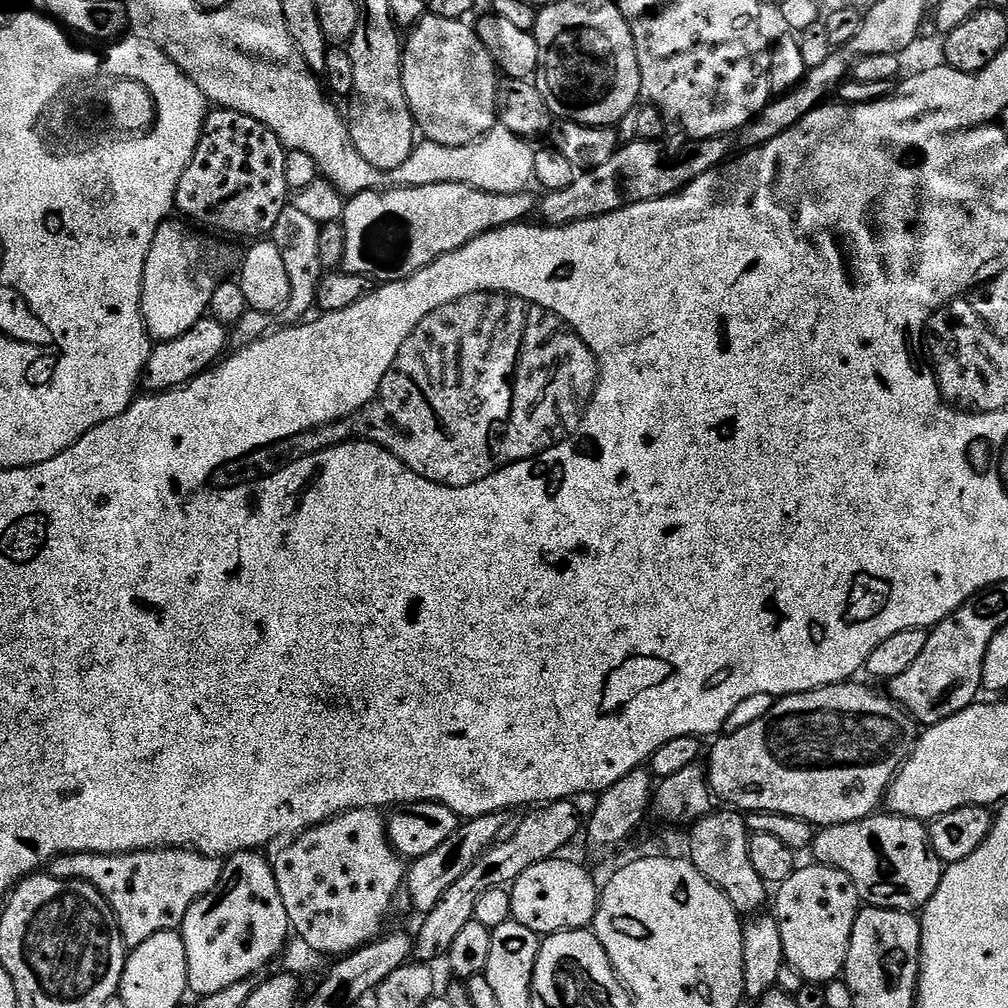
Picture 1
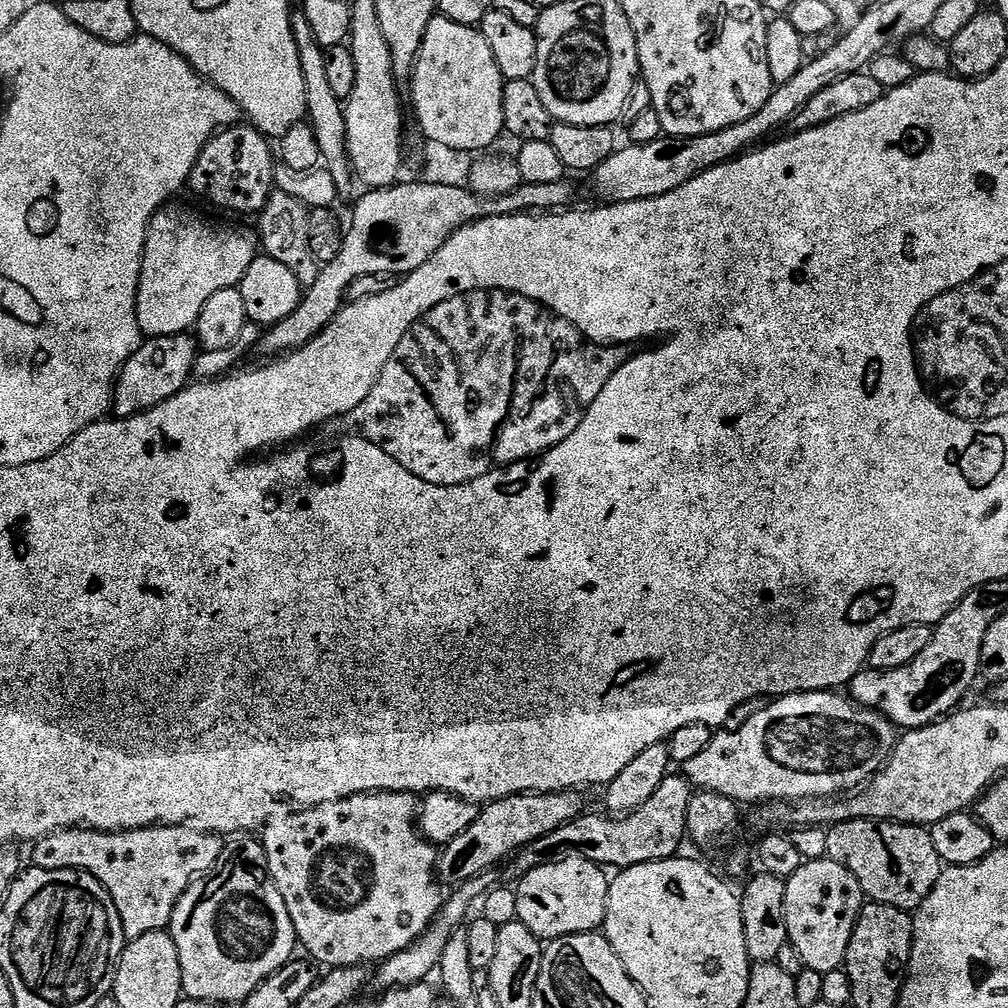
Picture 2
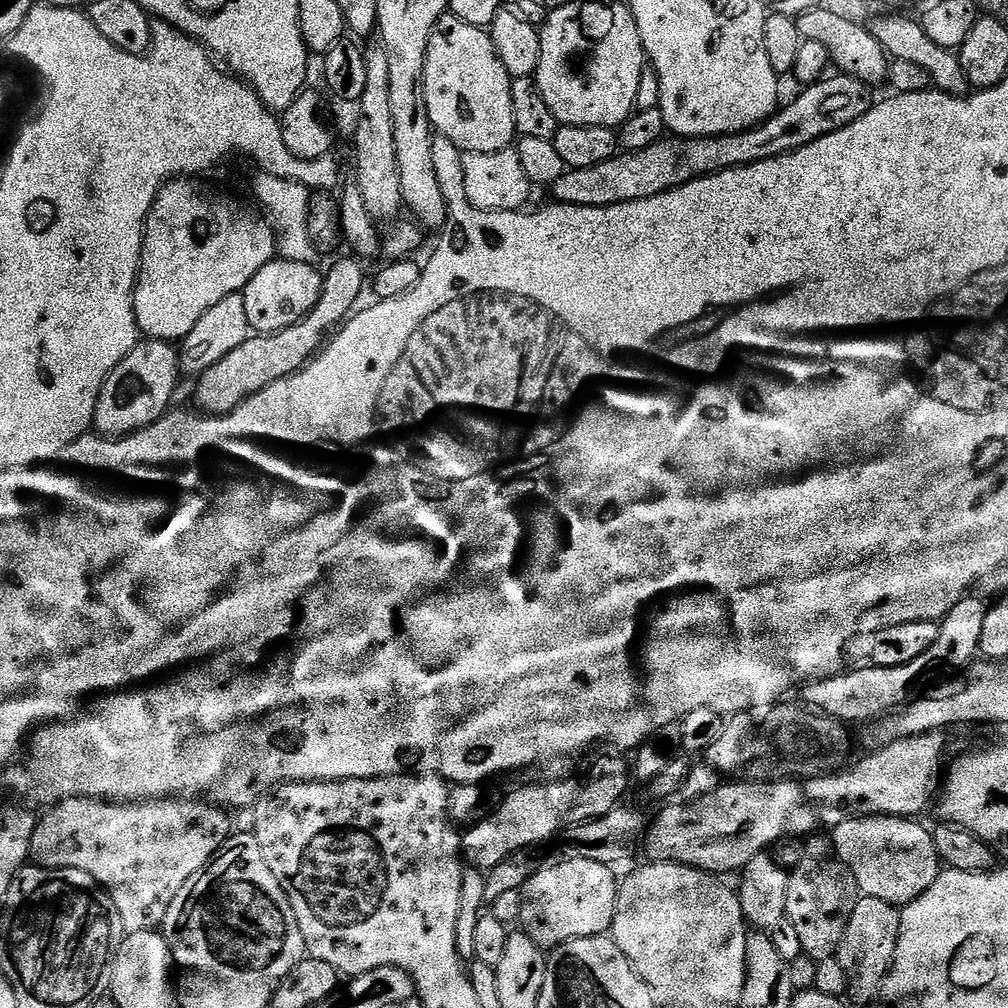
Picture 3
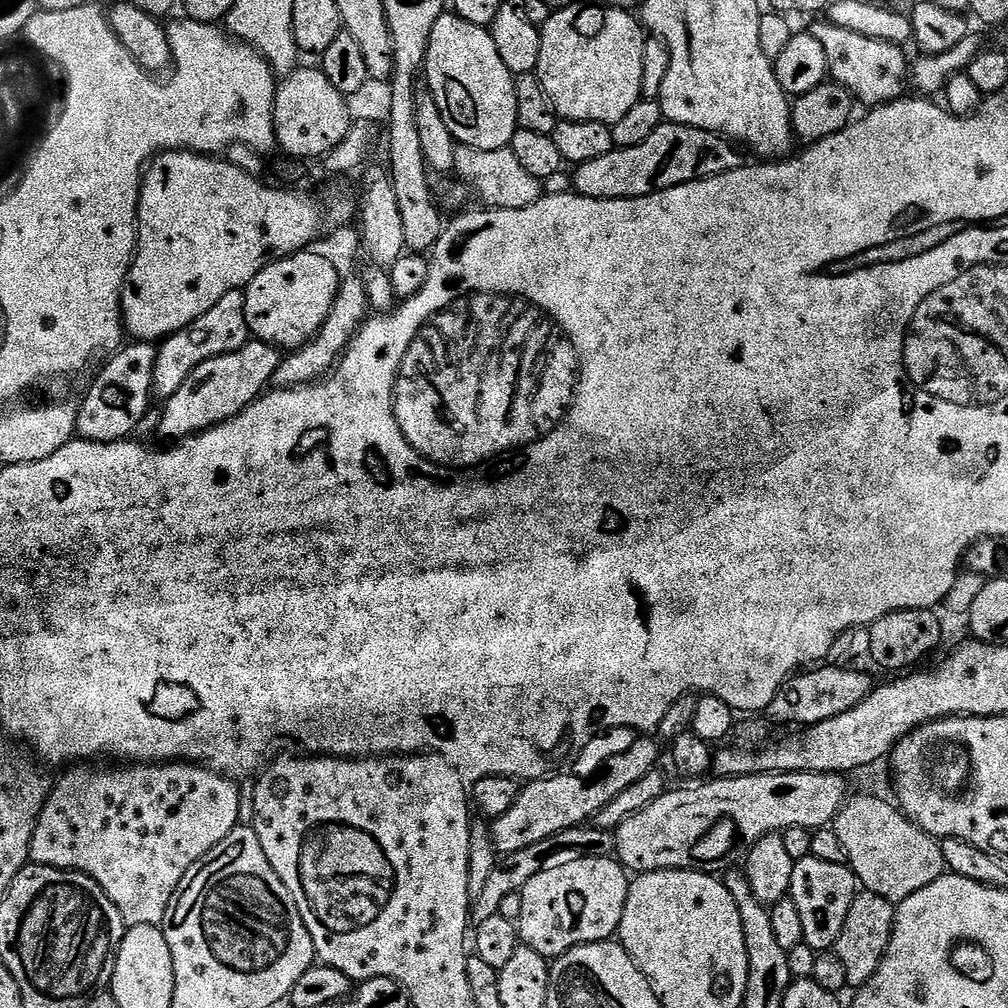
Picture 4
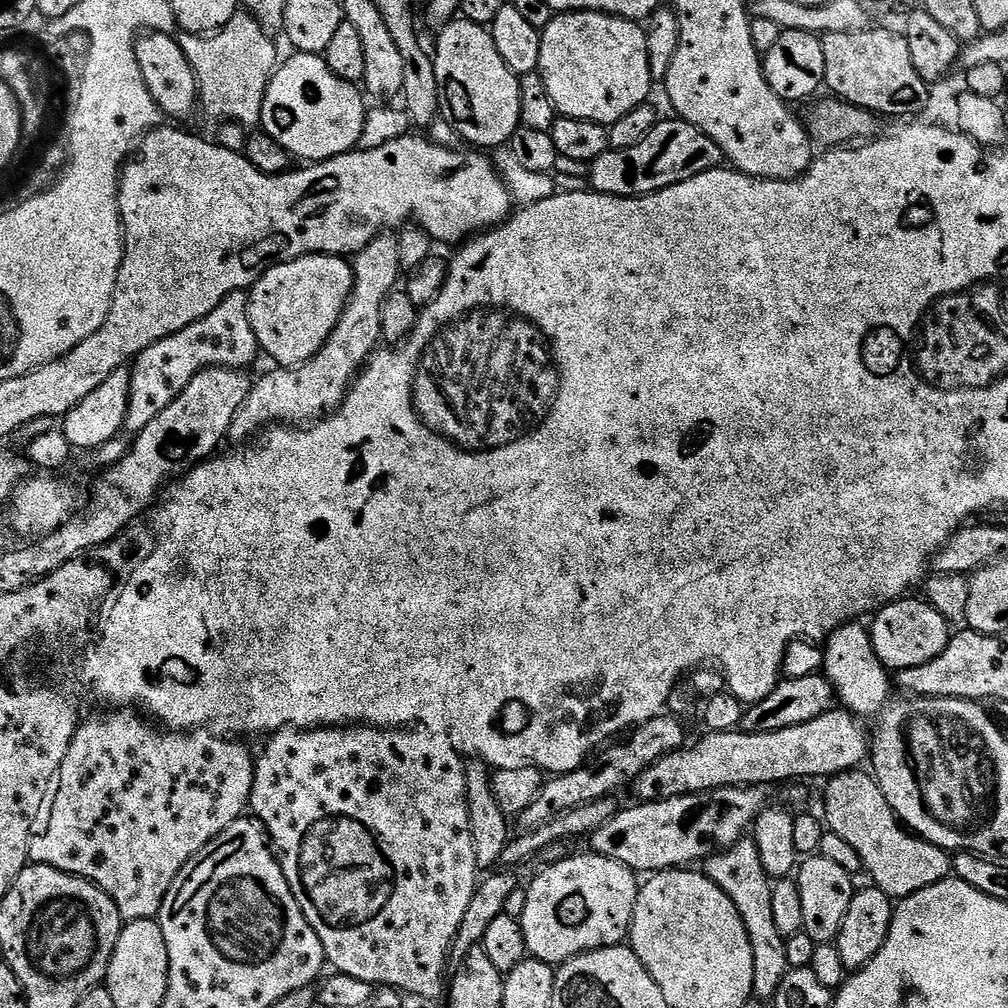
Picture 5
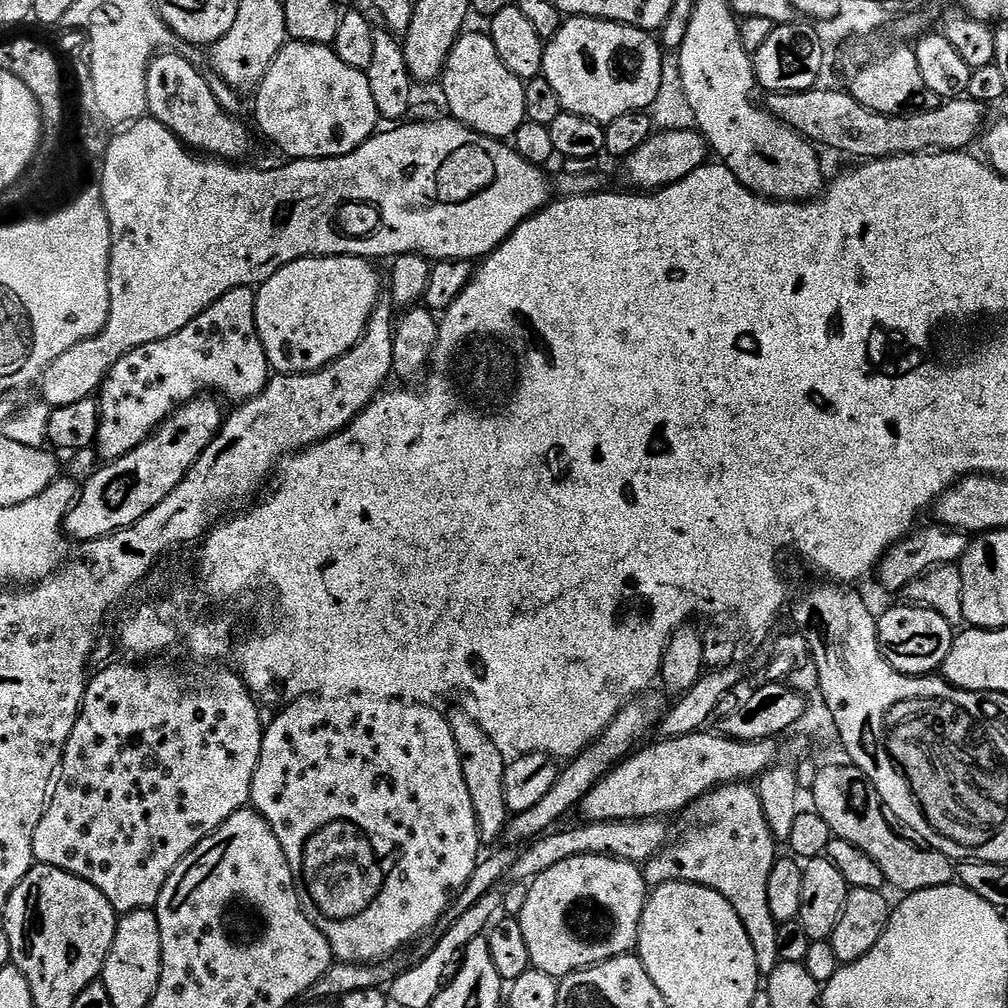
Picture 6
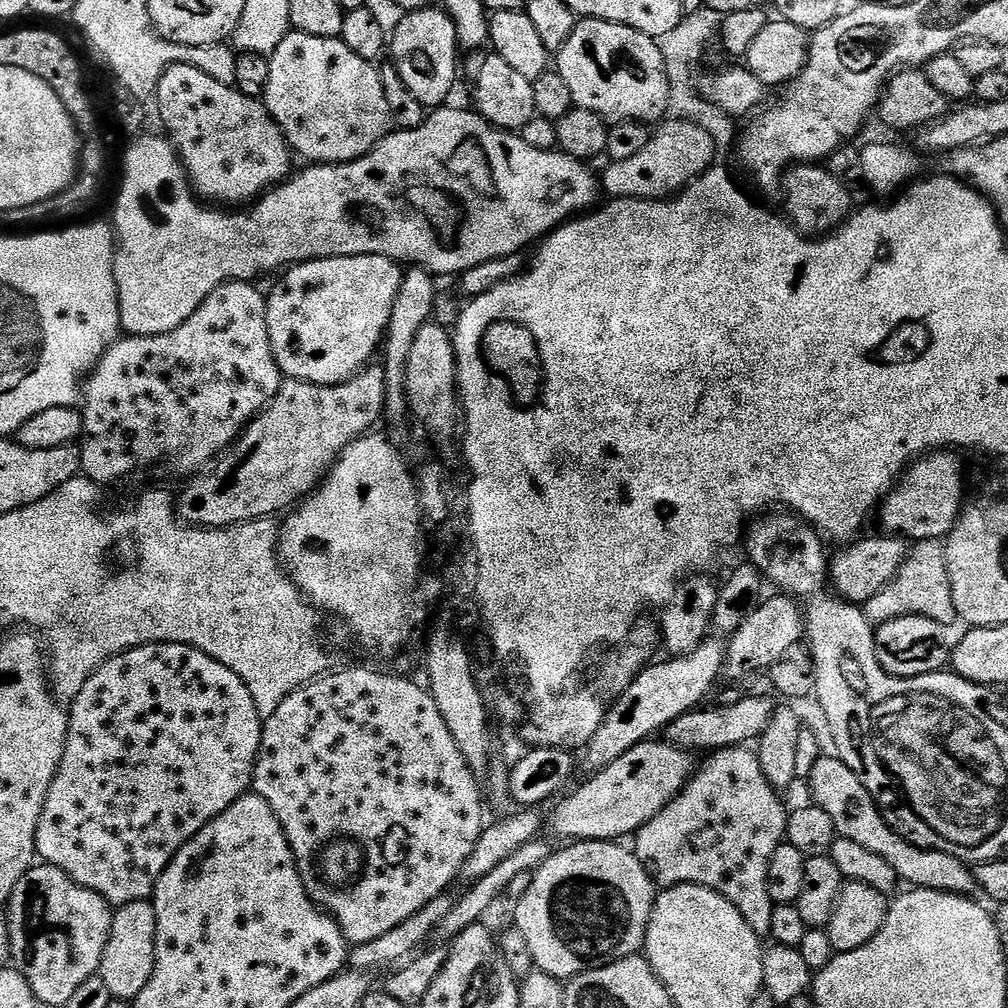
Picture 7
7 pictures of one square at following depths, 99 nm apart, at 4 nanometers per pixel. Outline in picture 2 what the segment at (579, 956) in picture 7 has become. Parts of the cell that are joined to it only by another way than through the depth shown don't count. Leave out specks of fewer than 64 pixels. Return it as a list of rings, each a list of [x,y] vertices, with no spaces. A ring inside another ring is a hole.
[[[567,856],[565,860],[555,860],[549,864],[543,864],[530,870],[525,876],[519,877],[518,883],[515,885],[518,898],[516,919],[519,923],[525,924],[542,942],[551,942],[563,936],[603,929],[609,883],[609,873],[601,865],[581,856]]]

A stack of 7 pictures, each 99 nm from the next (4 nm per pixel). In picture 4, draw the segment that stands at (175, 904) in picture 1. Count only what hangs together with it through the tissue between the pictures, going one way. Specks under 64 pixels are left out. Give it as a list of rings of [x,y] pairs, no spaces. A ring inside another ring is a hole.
[[[157,762],[155,764],[134,764],[127,766],[116,766],[120,768],[92,768],[96,766],[72,766],[67,769],[68,772],[60,781],[55,781],[54,787],[49,791],[44,808],[36,820],[36,829],[32,835],[32,851],[30,853],[31,863],[50,866],[51,868],[62,868],[69,872],[81,872],[83,876],[89,876],[118,906],[118,914],[122,914],[125,925],[128,926],[160,926],[163,925],[170,902],[182,882],[186,878],[186,870],[194,866],[222,838],[226,838],[238,827],[240,820],[240,788],[237,781],[221,776],[219,772],[213,772],[210,768],[191,762]]]

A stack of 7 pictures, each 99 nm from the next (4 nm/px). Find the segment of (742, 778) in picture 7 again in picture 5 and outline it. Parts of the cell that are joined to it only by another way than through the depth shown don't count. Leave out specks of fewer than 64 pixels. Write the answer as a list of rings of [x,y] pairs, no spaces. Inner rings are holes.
[[[751,838],[739,840],[725,852],[718,852],[703,861],[703,871],[734,902],[738,914],[748,931],[754,954],[754,986],[753,997],[758,1001],[771,1001],[775,997],[778,986],[782,986],[782,978],[790,971],[786,962],[786,937],[778,934],[778,925],[774,923],[774,913],[770,903],[773,881],[762,866],[762,857],[758,855],[756,841]]]

